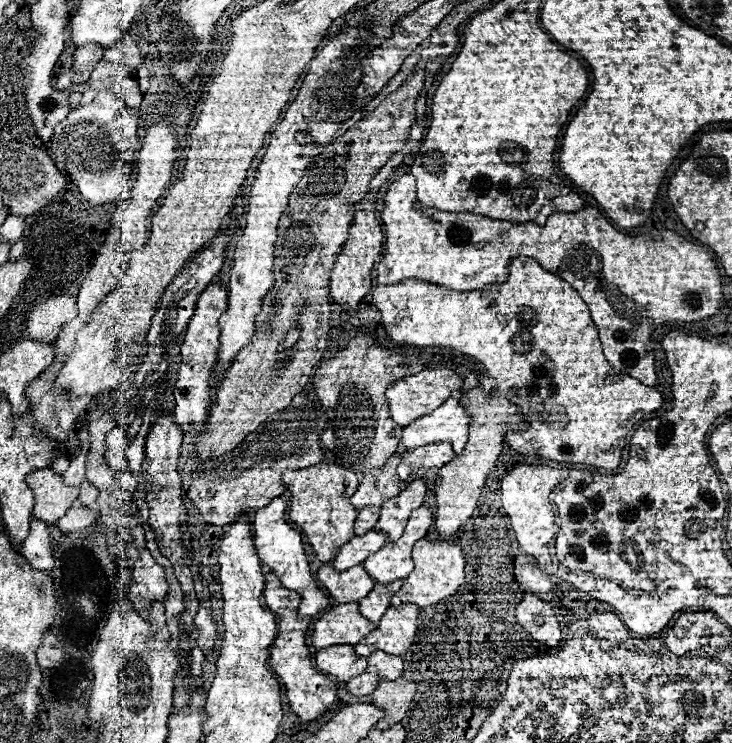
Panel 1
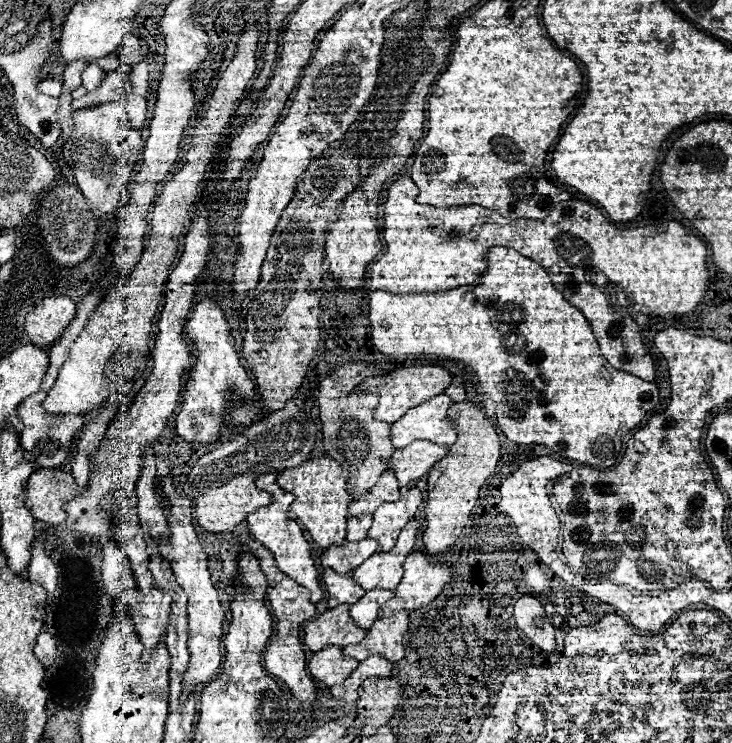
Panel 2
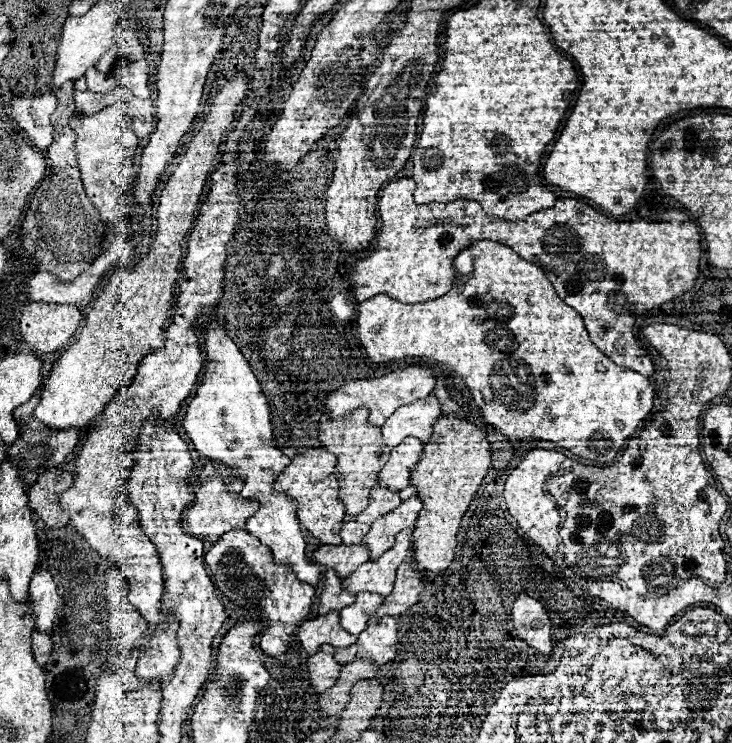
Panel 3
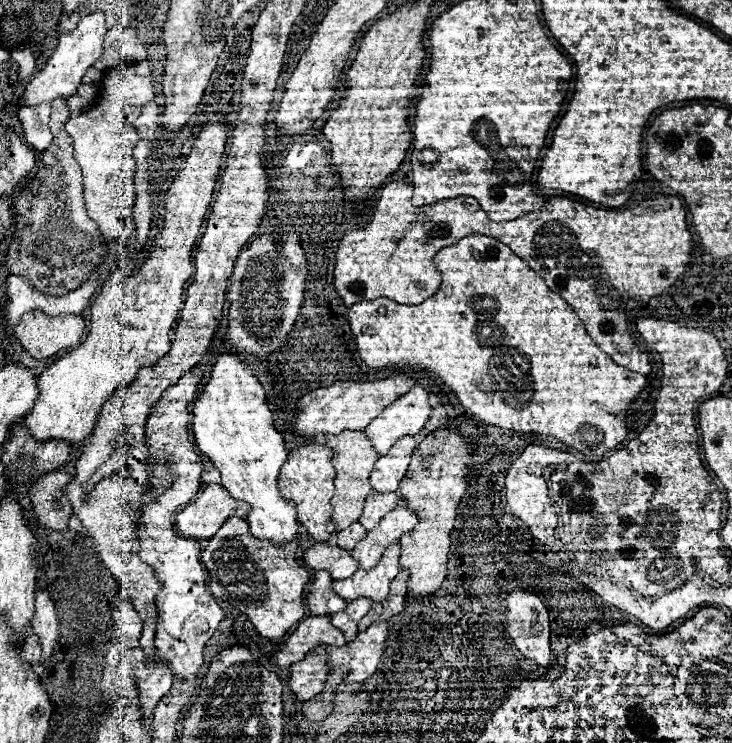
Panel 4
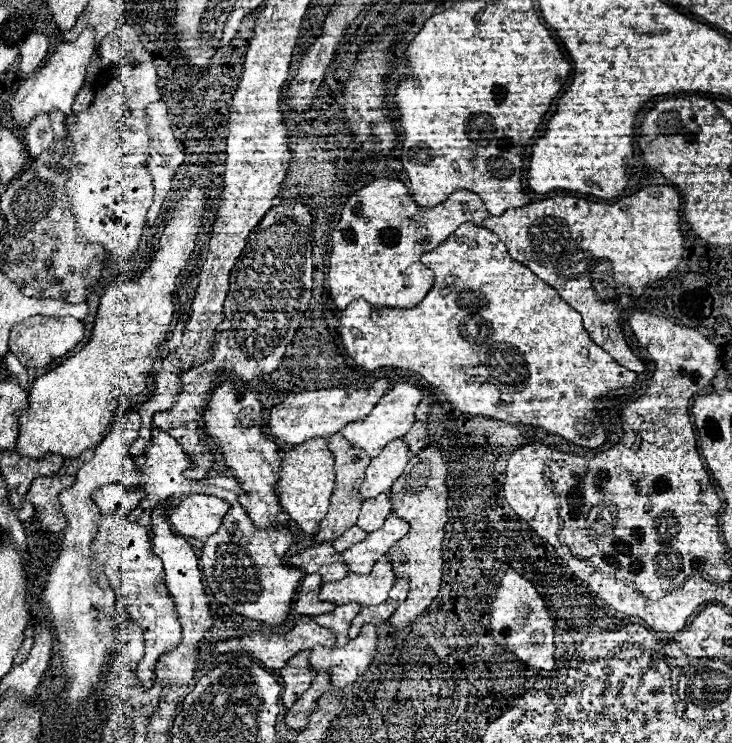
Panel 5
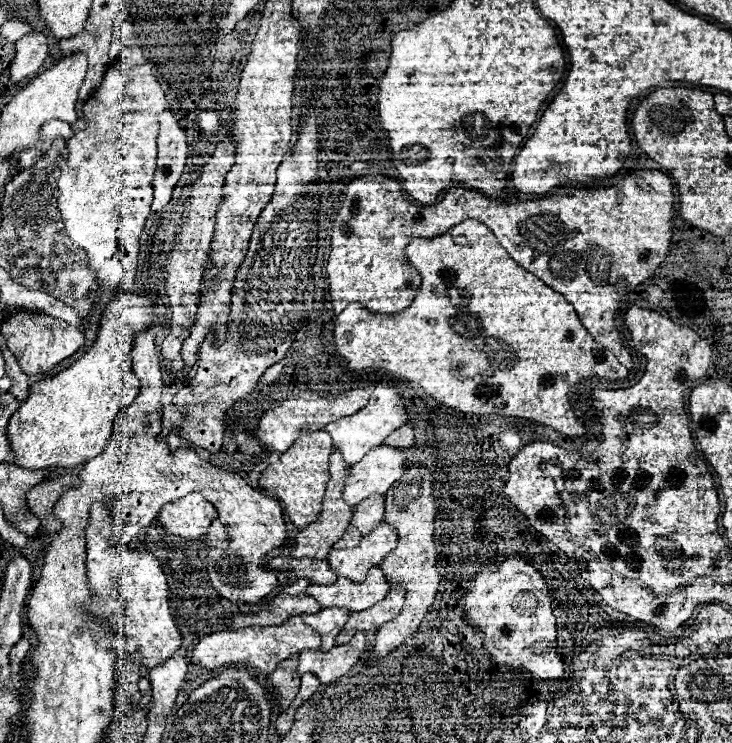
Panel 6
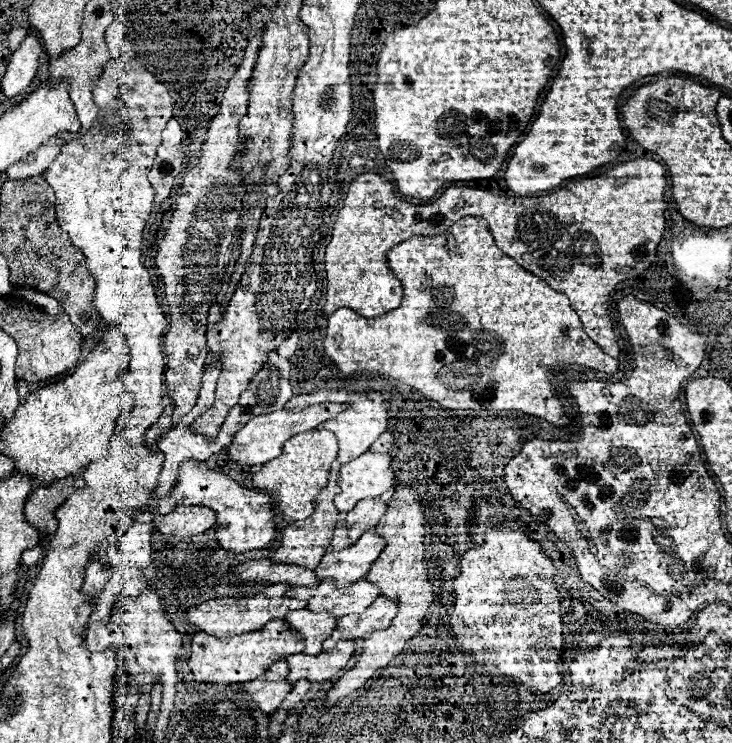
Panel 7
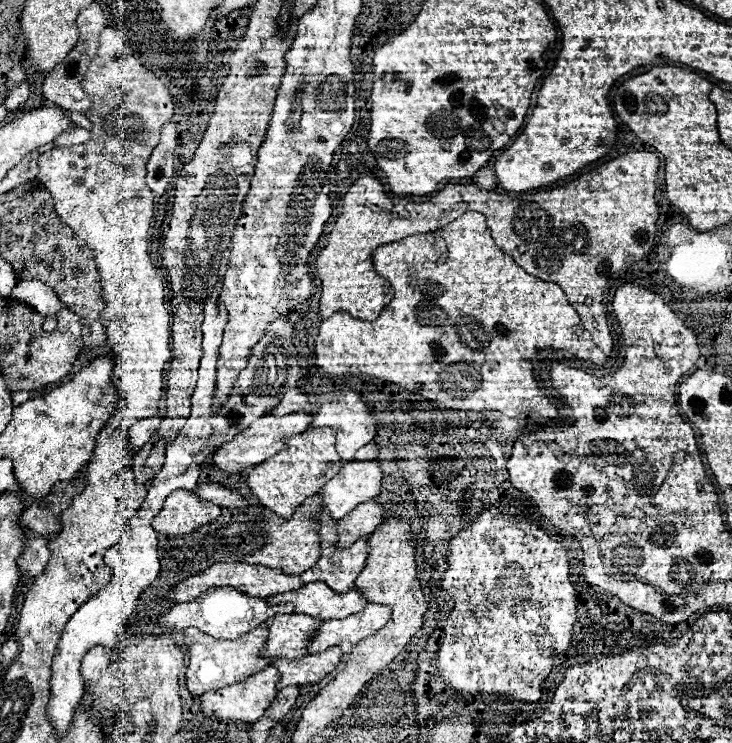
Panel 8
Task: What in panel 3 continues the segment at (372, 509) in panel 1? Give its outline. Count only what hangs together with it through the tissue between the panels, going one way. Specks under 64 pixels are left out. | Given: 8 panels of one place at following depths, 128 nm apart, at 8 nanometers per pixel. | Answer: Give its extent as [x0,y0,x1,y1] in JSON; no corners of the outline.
[340,520,370,546]

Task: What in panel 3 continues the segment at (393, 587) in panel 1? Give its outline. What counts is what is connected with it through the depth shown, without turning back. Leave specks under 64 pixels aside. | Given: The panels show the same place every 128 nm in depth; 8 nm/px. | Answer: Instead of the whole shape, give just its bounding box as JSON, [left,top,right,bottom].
[340,594,384,636]

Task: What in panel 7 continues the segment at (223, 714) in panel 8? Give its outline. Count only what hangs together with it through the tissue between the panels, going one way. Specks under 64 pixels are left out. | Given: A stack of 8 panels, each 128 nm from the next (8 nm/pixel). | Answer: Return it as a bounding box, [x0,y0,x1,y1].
[238,662,292,714]

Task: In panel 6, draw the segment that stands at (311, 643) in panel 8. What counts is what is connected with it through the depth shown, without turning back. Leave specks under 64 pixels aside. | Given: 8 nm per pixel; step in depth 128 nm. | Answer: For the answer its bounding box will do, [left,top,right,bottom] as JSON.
[336,588,405,646]

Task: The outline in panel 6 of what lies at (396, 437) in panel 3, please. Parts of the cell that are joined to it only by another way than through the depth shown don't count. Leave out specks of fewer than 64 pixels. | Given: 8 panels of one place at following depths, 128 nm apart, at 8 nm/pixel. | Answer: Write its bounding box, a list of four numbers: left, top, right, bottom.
[324,386,406,464]

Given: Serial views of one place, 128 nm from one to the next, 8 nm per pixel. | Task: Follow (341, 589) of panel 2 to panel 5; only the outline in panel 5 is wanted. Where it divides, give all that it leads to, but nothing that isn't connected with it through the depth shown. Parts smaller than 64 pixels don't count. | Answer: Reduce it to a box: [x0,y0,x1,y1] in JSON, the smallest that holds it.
[290,574,334,616]

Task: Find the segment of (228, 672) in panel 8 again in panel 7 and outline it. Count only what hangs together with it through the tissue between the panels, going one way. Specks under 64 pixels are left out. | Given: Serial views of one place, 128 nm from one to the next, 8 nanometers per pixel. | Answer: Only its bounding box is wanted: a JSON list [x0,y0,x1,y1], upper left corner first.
[188,620,302,686]

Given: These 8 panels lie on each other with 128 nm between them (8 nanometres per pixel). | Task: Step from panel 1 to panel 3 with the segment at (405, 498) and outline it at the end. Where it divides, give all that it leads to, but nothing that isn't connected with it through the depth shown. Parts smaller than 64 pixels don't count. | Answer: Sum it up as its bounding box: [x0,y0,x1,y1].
[362,496,422,560]

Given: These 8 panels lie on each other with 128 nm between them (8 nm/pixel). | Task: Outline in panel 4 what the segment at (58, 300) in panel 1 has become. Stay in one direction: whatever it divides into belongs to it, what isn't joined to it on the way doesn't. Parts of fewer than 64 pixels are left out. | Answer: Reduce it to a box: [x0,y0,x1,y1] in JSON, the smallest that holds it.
[14,310,82,360]

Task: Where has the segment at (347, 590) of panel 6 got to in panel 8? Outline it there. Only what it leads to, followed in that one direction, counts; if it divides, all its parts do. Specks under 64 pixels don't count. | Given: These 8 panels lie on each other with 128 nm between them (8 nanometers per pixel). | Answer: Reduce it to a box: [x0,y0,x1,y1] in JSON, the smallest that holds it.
[266,582,368,620]

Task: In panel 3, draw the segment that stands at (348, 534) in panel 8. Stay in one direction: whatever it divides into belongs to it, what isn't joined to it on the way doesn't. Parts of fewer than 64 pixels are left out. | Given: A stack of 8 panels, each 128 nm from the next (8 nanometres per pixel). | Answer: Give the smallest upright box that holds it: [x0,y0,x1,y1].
[356,486,400,524]

